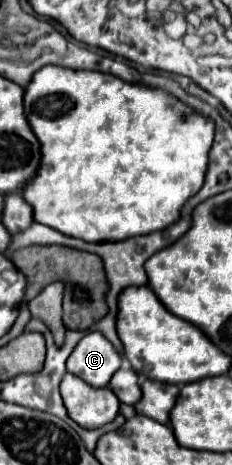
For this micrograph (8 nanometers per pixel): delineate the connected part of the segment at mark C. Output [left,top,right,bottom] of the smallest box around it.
[66,332,122,388]

